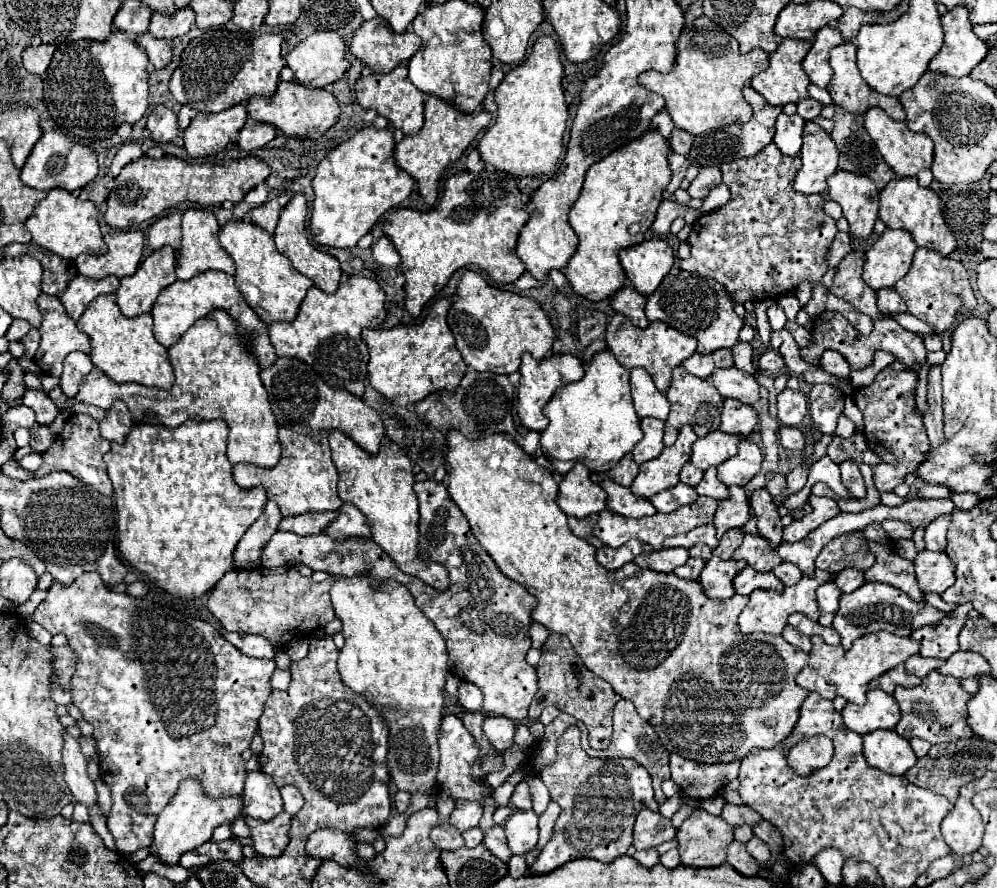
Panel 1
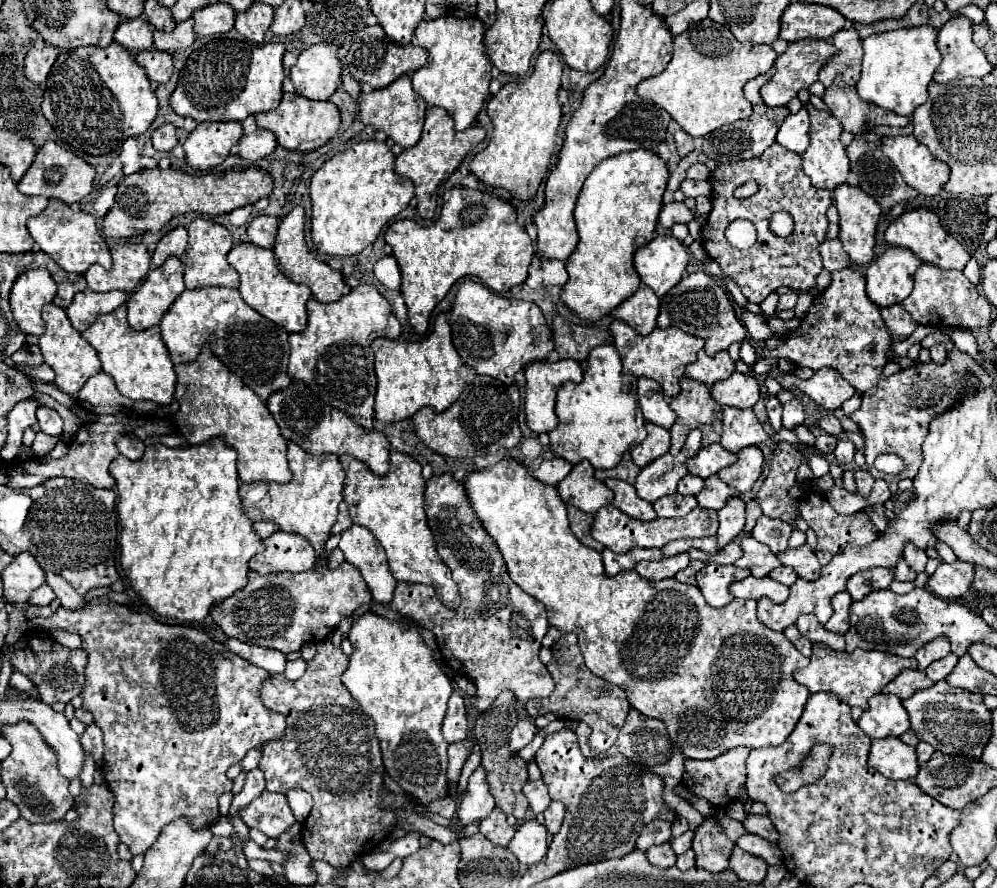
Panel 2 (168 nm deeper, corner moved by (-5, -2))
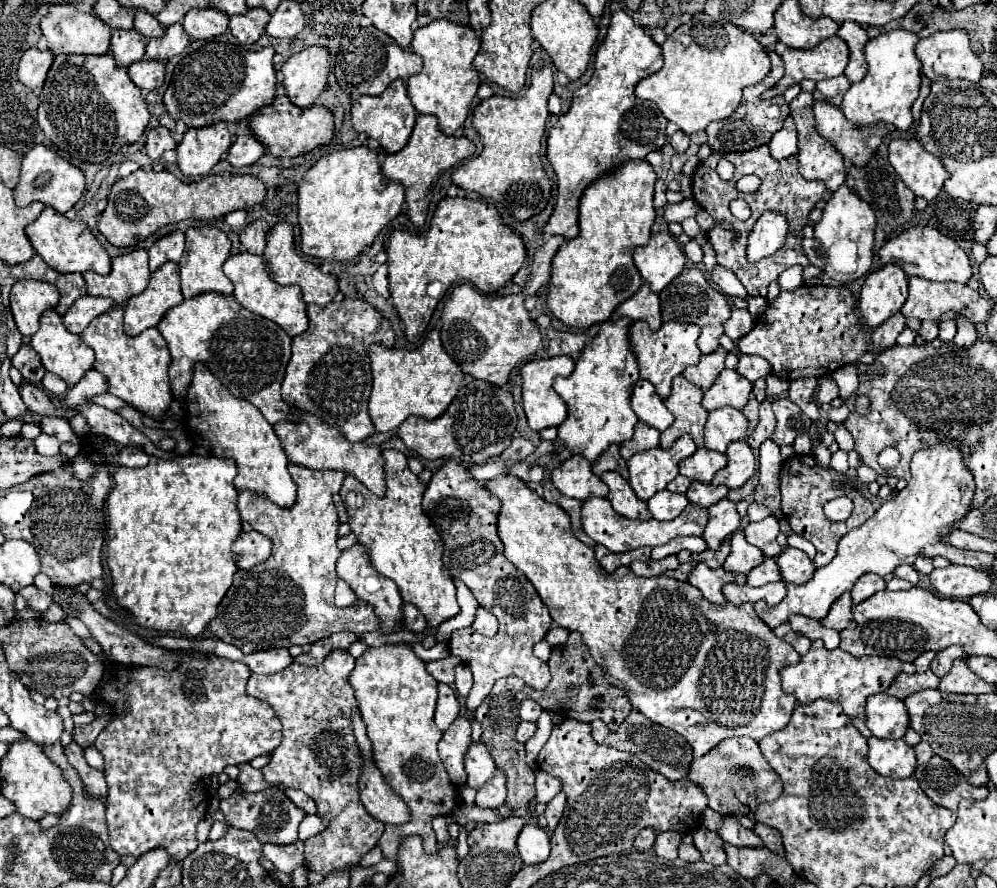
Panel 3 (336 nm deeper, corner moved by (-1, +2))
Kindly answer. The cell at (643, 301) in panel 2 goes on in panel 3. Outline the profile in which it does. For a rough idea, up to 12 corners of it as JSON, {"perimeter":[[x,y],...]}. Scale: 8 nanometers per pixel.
{"perimeter":[[644,282],[616,308],[618,318],[644,320],[658,330],[660,300]]}

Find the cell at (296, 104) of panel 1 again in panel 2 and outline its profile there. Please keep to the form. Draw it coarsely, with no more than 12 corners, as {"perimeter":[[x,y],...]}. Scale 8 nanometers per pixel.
{"perimeter":[[284,94],[256,114],[286,150],[312,152],[340,126],[332,102]]}

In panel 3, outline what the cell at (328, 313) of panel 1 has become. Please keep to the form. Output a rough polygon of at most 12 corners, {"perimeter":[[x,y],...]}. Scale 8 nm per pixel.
{"perimeter":[[364,298],[308,304],[282,398],[374,434],[368,346],[392,324]]}

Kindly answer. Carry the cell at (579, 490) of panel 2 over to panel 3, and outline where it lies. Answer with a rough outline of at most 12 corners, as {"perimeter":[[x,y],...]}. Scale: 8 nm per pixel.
{"perimeter":[[572,456],[552,470],[562,494],[580,502],[608,494],[592,464]]}

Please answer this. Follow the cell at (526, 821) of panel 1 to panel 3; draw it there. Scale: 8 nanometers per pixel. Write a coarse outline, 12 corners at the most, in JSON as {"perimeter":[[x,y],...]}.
{"perimeter":[[524,826],[516,840],[524,864],[550,854],[550,838],[540,826]]}

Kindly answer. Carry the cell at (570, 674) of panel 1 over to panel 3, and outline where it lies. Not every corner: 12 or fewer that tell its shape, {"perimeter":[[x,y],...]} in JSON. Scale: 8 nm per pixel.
{"perimeter":[[578,632],[552,648],[546,690],[524,686],[560,718],[604,720],[612,732],[630,706],[608,684]]}

